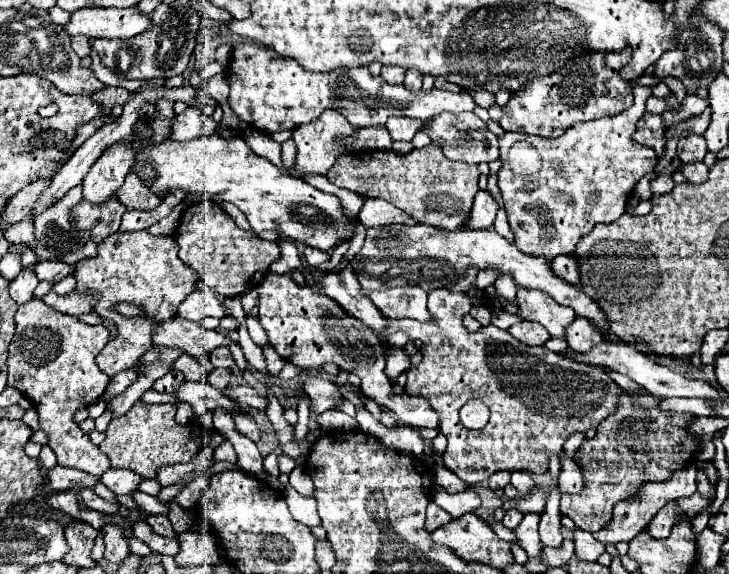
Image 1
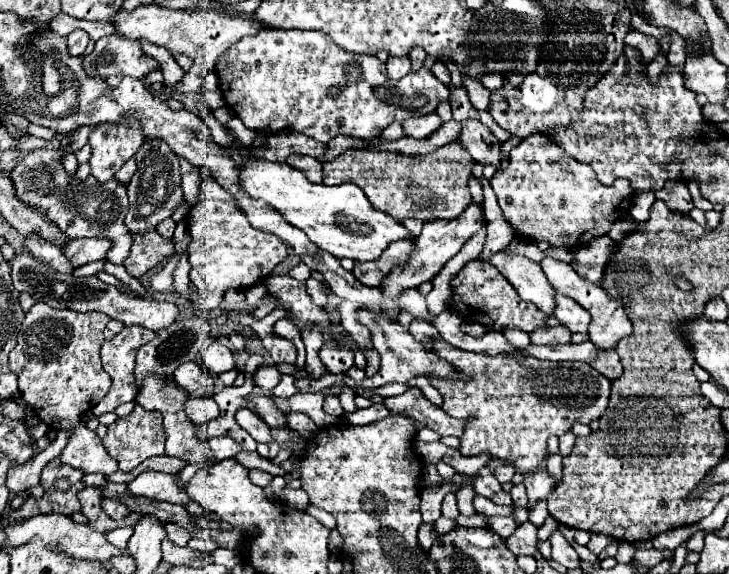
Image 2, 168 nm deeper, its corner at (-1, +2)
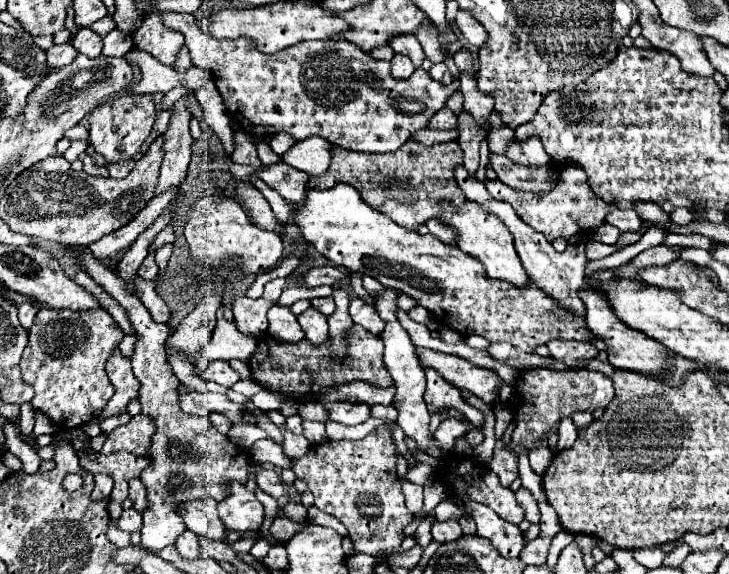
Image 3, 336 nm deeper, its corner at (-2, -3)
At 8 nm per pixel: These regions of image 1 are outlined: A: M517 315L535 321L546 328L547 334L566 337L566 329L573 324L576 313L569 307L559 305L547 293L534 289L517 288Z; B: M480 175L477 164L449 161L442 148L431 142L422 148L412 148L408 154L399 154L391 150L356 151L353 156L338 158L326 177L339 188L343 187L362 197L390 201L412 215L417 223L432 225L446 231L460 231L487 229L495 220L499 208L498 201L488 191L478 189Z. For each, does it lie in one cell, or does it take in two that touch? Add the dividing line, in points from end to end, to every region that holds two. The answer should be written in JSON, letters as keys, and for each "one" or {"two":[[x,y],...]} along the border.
{"A":"one","B":{"two":[[478,189],[473,196],[471,211],[465,220],[467,228]]}}

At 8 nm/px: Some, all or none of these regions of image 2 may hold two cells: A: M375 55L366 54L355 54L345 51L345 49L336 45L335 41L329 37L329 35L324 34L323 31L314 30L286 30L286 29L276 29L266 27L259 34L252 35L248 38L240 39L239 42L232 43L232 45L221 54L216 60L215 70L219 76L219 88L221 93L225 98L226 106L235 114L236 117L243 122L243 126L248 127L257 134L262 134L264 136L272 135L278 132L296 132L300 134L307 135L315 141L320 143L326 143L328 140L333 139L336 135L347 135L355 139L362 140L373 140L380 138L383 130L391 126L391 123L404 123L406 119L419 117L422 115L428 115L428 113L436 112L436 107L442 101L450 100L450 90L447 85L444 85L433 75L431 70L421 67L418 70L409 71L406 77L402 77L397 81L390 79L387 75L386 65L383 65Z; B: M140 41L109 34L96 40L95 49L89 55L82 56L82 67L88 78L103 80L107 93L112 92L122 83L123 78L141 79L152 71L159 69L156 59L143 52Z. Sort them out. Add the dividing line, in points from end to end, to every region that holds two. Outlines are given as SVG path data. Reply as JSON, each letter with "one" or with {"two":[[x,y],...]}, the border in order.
{"A":"one","B":"one"}

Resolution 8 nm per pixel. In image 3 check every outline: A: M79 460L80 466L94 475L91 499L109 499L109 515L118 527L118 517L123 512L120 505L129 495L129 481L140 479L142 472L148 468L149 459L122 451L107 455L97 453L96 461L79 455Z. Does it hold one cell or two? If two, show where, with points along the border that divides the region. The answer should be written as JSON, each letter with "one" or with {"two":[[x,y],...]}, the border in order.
{"A":{"two":[[94,475],[106,472],[111,478],[112,491],[109,498]]}}

